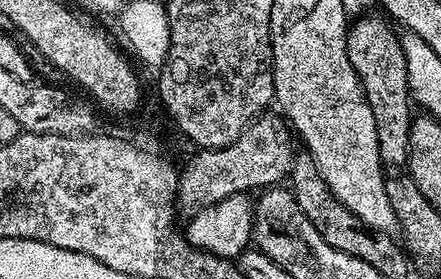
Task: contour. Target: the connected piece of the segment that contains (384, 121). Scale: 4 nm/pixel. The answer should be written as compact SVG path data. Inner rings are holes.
M357 16L349 24L346 51L350 67L354 67L356 78L366 95L366 103L370 103L370 111L376 120L380 160L388 167L403 166L408 160L410 127L414 116L414 102L408 92L408 60L402 51L397 30L392 30L383 21L383 16L368 16Z

